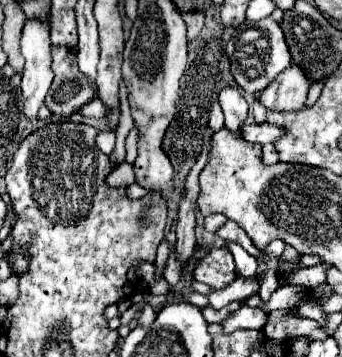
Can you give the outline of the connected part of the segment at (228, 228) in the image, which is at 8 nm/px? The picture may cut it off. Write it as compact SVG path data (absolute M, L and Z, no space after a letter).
M227 222L223 228L219 228L217 230L217 236L219 238L223 238L225 242L237 242L239 246L243 246L251 256L255 256L255 258L263 258L265 262L269 262L269 260L273 260L273 256L269 256L269 254L263 254L263 252L259 252L255 246L253 246L253 242L251 242L251 238L235 224L235 222Z

